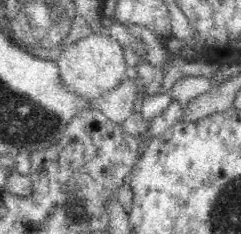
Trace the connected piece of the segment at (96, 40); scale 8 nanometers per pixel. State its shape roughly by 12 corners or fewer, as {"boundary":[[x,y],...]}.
{"boundary":[[91,34],[56,61],[61,82],[91,101],[126,78],[122,46]]}

